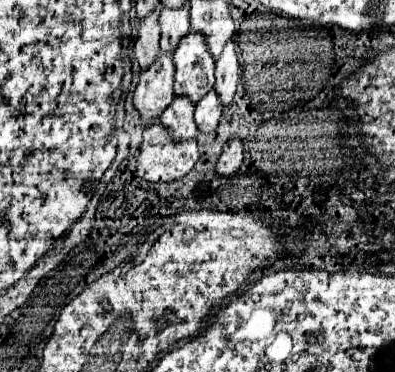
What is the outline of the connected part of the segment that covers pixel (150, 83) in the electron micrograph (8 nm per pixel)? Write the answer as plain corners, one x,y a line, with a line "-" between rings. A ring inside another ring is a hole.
158,55
158,61
140,75
140,83
134,91
134,109
146,125
152,125
162,111
174,101
174,63
170,55

